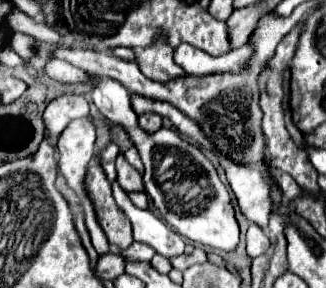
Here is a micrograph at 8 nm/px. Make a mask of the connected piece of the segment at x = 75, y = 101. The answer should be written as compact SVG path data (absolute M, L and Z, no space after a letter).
M63 94L49 102L45 110L45 124L49 128L51 145L57 145L59 134L67 126L69 120L89 116L89 102L81 94Z

